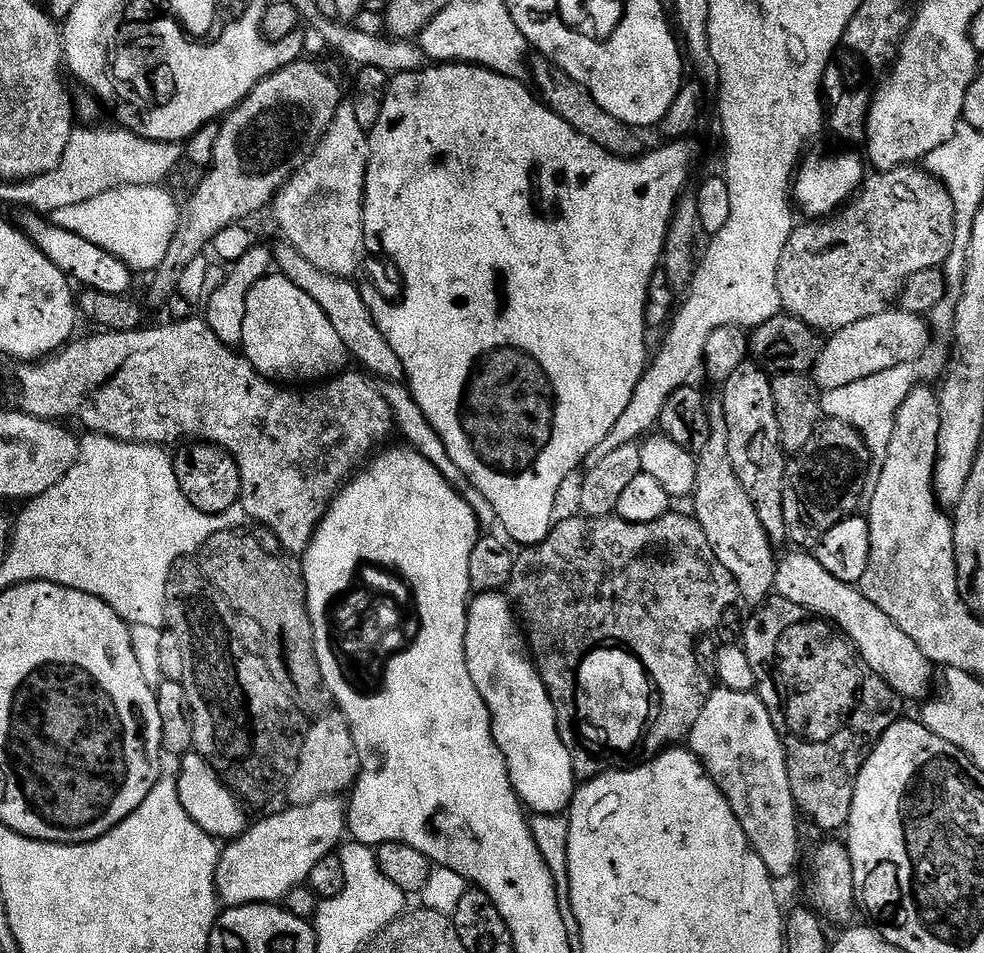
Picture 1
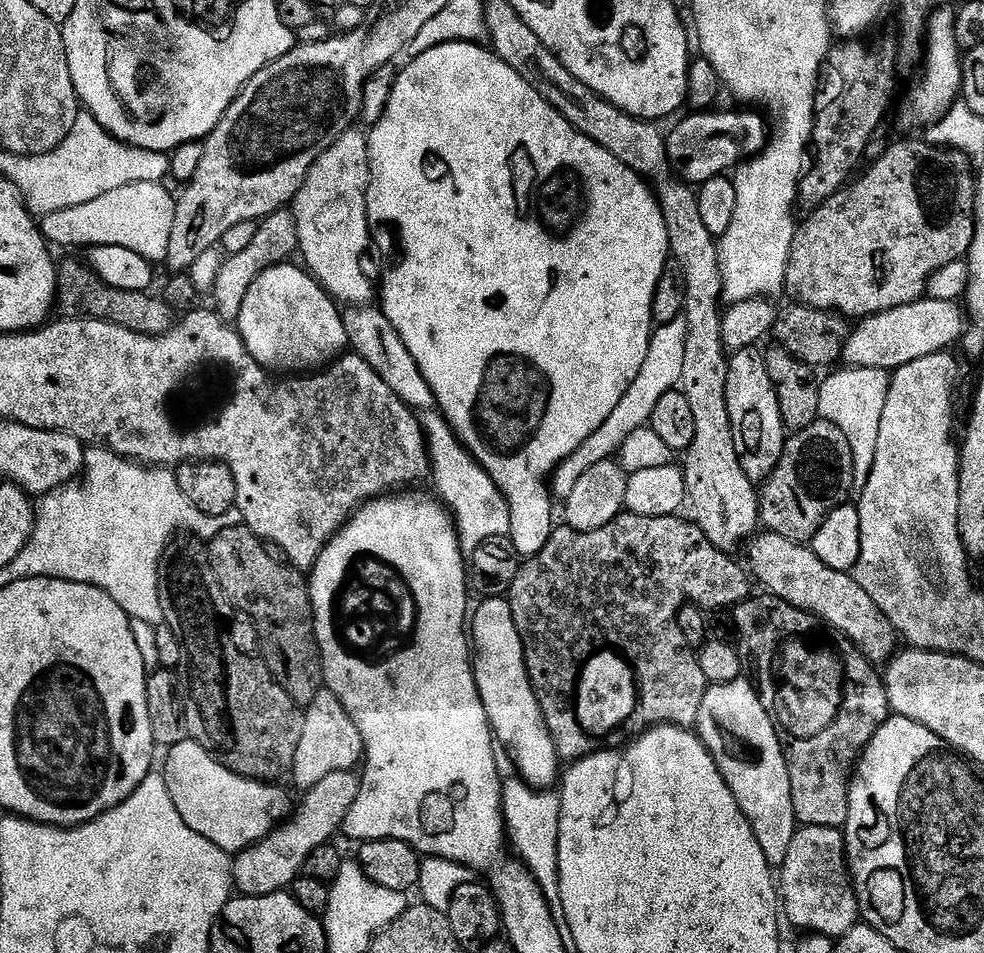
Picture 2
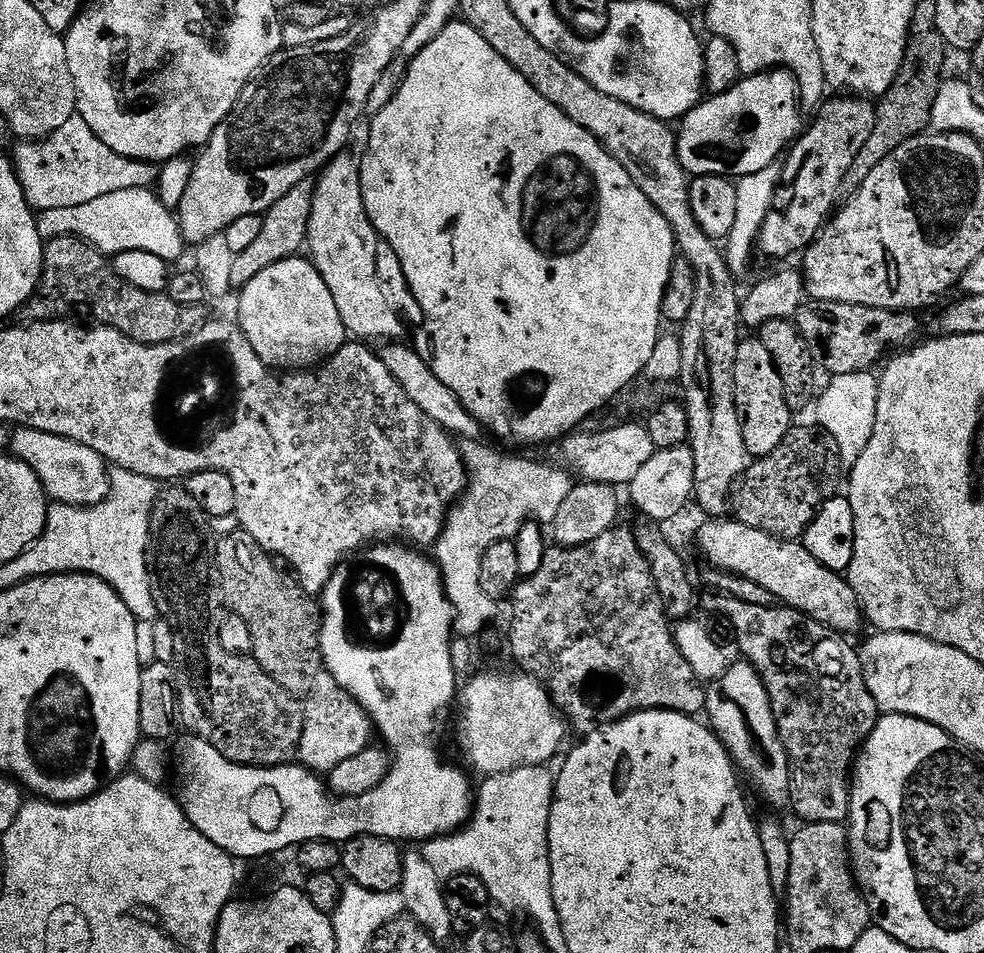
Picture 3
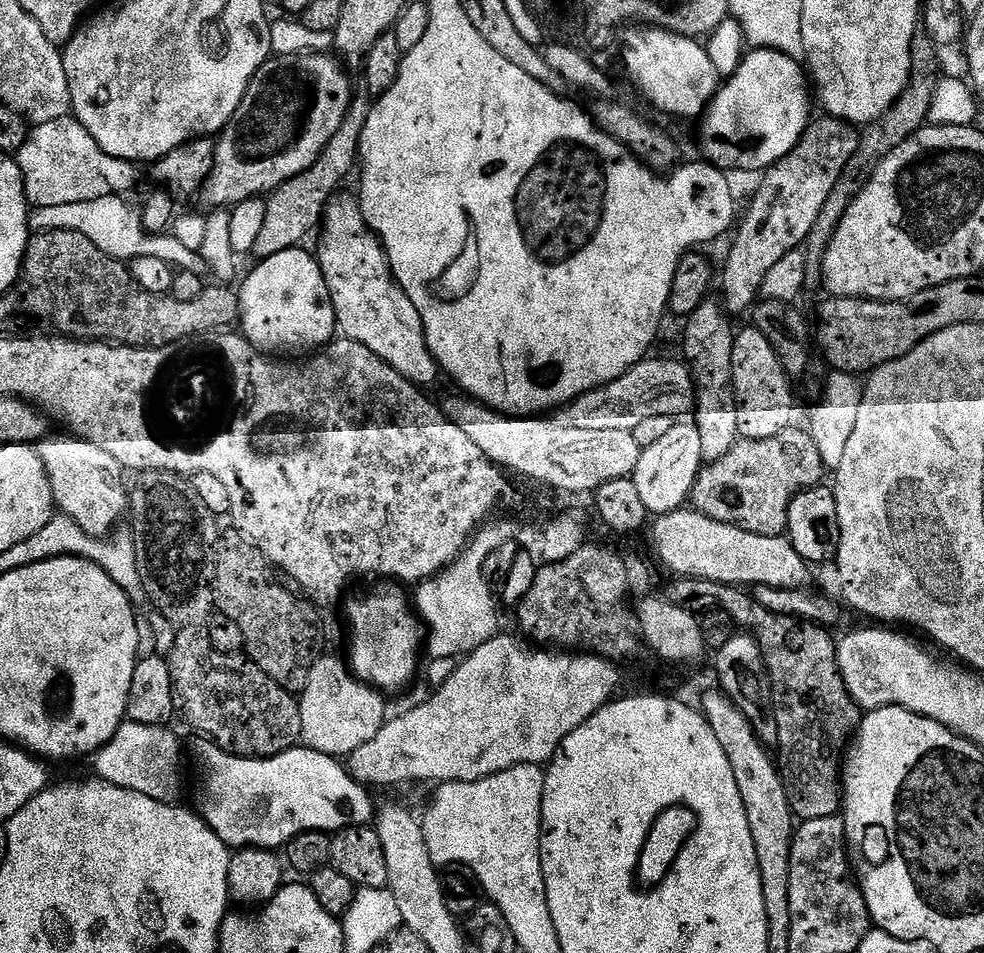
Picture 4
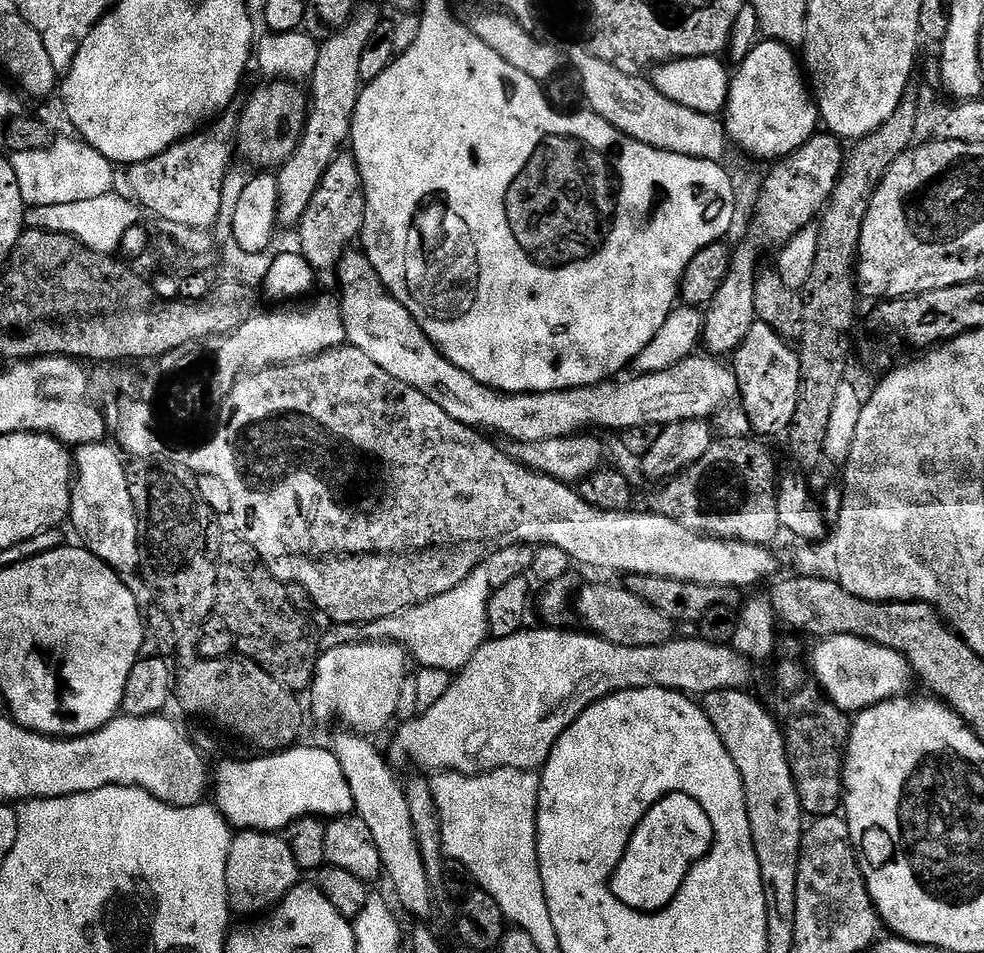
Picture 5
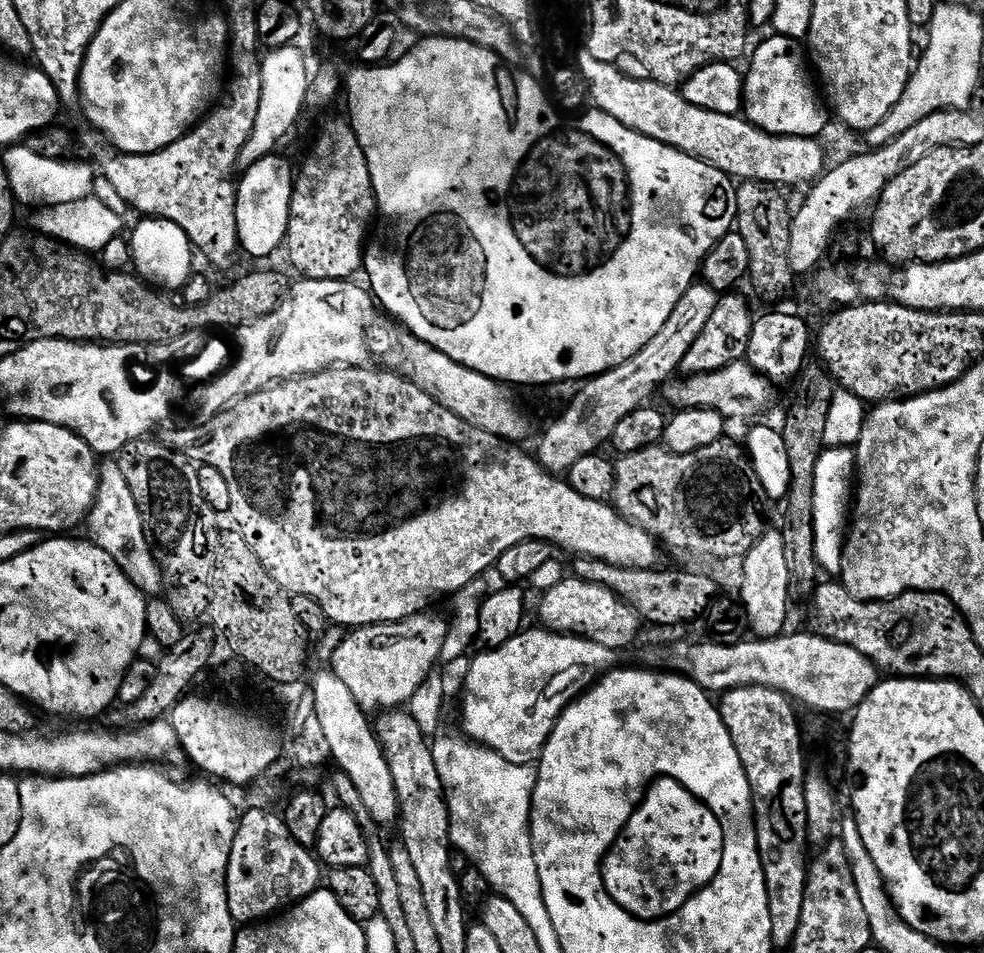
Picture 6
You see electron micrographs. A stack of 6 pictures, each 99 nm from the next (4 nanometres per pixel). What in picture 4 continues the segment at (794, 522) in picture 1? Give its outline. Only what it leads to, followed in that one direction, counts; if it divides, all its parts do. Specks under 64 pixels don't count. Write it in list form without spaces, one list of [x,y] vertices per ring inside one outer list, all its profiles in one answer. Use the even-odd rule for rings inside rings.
[[[793,426],[774,434],[774,438],[737,440],[730,454],[700,469],[690,504],[706,518],[714,518],[714,522],[726,522],[750,530],[750,534],[783,536],[788,530],[788,511],[794,498],[807,488],[817,487],[824,475],[818,442],[814,442],[811,431]]]

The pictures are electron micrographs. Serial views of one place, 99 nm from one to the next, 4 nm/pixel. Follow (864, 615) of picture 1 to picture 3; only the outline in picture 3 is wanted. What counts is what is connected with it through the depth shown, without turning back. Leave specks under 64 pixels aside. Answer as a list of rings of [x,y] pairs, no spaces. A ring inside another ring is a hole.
[[[712,518],[700,528],[700,533],[696,536],[696,544],[700,547],[700,552],[712,563],[713,569],[730,572],[734,576],[750,578],[750,582],[758,582],[762,590],[770,590],[773,601],[781,605],[798,610],[806,614],[811,620],[817,620],[820,624],[827,624],[835,632],[849,634],[856,632],[862,624],[862,613],[860,603],[854,594],[854,590],[848,585],[847,579],[839,572],[831,572],[810,550],[804,548],[803,543],[795,540],[779,540],[778,537],[770,535],[762,530],[754,530],[750,526],[741,524],[735,518]]]

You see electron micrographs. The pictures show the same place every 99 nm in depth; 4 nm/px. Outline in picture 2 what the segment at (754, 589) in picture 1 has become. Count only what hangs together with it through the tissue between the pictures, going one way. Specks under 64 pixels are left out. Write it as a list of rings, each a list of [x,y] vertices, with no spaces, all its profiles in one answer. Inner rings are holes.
[[[668,176],[662,177],[657,184],[654,184],[654,195],[660,203],[662,218],[666,222],[671,259],[676,260],[678,266],[682,266],[682,278],[686,278],[684,316],[688,321],[688,349],[679,387],[684,393],[686,402],[690,402],[690,411],[694,413],[694,442],[689,446],[683,457],[684,464],[682,463],[686,482],[686,500],[690,508],[692,504],[693,514],[691,515],[694,517],[694,523],[702,530],[702,534],[706,534],[706,538],[710,538],[710,542],[718,550],[732,554],[735,553],[735,548],[742,547],[744,543],[745,547],[761,527],[760,497],[757,485],[750,478],[746,478],[746,470],[742,470],[738,450],[734,450],[734,430],[730,426],[730,410],[726,406],[726,378],[730,356],[723,344],[724,312],[720,304],[722,305],[724,300],[724,291],[722,290],[720,249],[717,237],[712,235],[702,220],[697,189],[678,178]]]

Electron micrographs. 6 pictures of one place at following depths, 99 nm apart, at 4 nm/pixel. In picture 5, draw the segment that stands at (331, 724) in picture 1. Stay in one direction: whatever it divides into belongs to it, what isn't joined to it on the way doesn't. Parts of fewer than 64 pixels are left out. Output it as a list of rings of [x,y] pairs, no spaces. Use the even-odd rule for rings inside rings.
[[[391,640],[367,644],[340,645],[321,651],[312,679],[310,712],[320,720],[332,720],[336,712],[354,733],[380,732],[396,716],[404,683],[409,683],[410,656],[405,646]]]

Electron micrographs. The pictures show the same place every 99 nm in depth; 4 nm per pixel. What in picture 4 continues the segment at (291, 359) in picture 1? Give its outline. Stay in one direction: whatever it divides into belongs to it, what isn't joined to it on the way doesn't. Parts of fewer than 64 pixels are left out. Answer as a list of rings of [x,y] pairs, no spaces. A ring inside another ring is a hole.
[[[301,246],[270,254],[238,288],[240,297],[239,327],[242,335],[265,354],[308,352],[323,349],[337,335],[334,302],[320,269],[319,259]]]

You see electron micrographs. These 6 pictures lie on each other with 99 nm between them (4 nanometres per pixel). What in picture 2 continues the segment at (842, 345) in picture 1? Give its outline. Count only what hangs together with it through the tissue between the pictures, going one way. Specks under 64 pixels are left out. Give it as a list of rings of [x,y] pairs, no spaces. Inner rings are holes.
[[[921,298],[914,304],[891,308],[878,313],[877,316],[863,317],[857,324],[860,325],[857,328],[855,325],[849,333],[844,347],[843,363],[854,368],[875,368],[878,372],[891,373],[910,362],[918,362],[918,358],[949,351],[953,347],[951,344],[959,345],[966,327],[966,313],[957,302],[938,302]]]

